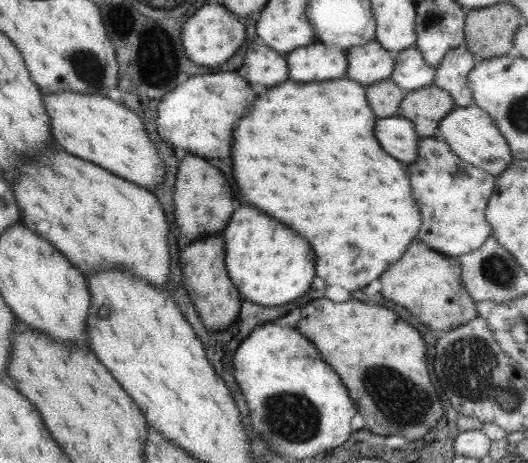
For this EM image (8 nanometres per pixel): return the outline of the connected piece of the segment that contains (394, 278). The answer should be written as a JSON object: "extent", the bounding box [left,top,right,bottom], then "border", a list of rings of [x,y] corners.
{"extent":[378,238,477,334],"border":[[[416,238],[410,242],[404,256],[396,260],[396,264],[392,264],[388,270],[384,270],[378,280],[382,297],[400,304],[422,324],[440,334],[477,317],[475,302],[460,282],[460,263],[457,259],[437,251],[432,252]]]}

